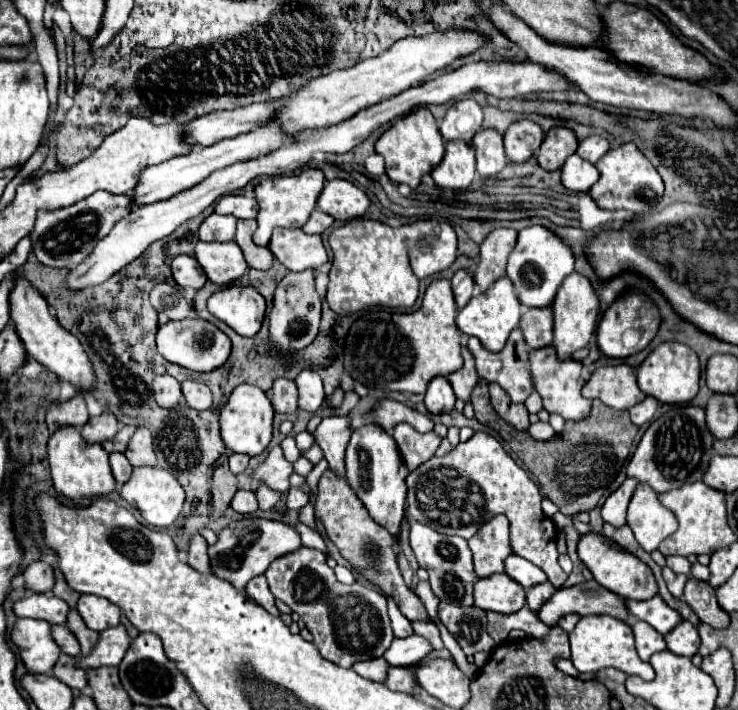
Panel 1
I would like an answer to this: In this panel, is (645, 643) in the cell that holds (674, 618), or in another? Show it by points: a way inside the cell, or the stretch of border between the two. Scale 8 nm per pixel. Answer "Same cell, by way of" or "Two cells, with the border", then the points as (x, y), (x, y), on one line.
Two cells, with the border (633, 620), (643, 621), (644, 623), (649, 624), (649, 626), (655, 628), (655, 630), (659, 632), (659, 634), (664, 635)

